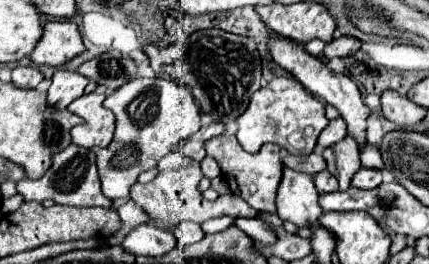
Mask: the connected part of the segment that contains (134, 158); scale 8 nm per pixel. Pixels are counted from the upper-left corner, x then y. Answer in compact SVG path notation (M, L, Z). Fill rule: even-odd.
M139 77L131 85L115 91L105 99L105 107L117 117L117 129L113 141L107 149L93 149L97 155L97 169L101 177L103 195L109 199L129 197L129 189L135 185L139 173L155 169L157 161L177 145L199 131L201 113L199 105L177 81L165 79L145 79Z

